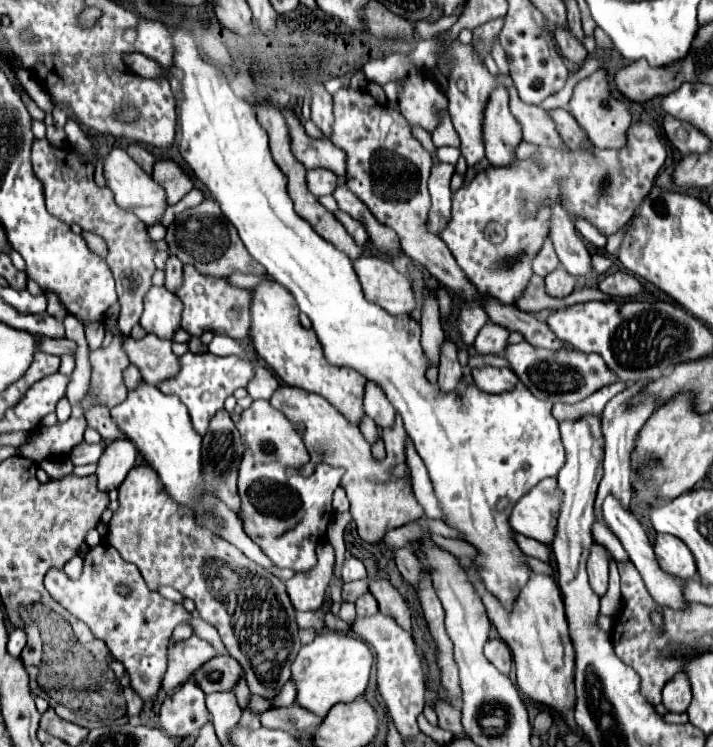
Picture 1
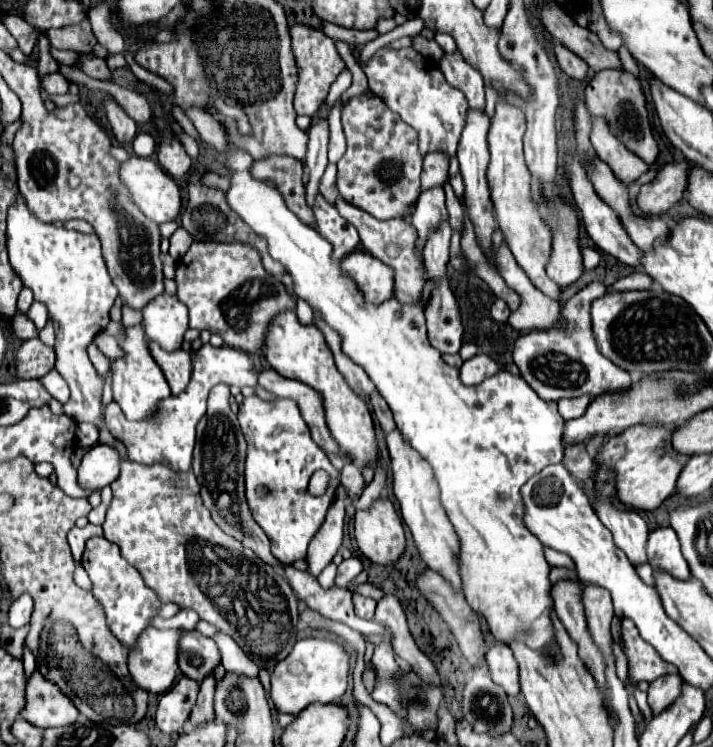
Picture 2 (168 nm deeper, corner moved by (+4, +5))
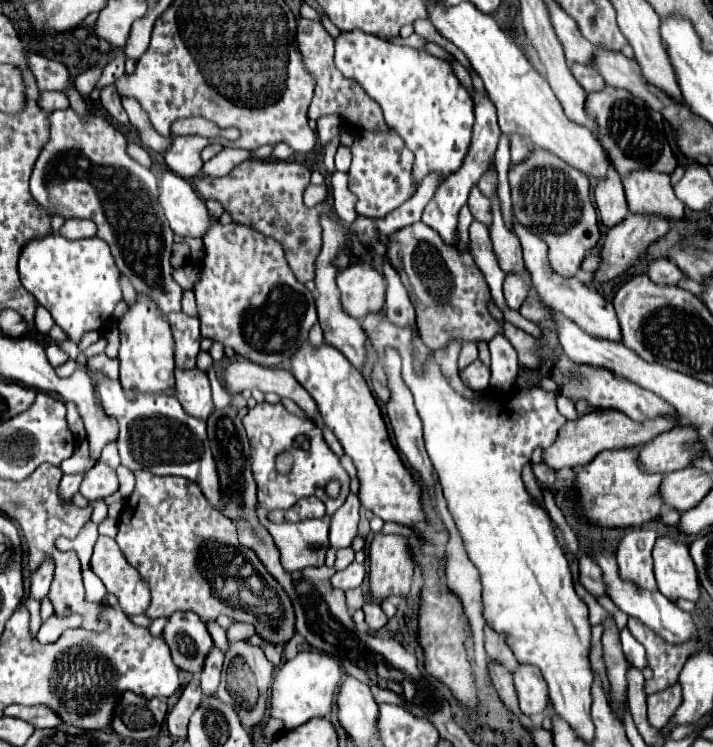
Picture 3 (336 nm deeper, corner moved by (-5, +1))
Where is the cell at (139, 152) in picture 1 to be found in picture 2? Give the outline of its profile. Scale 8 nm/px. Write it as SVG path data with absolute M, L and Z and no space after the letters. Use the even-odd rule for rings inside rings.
M108 97L102 101L104 105L104 111L106 111L106 117L112 125L112 131L116 135L116 139L124 145L124 143L132 143L132 139L136 137L136 123L120 109L120 105Z

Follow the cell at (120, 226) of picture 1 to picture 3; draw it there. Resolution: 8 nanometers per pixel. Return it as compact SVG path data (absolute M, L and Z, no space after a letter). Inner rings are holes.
M71 107L53 111L49 115L49 141L33 167L31 195L51 217L61 215L65 219L91 219L97 225L97 237L111 247L111 255L121 275L133 283L135 291L149 297L165 315L171 311L181 311L183 289L171 275L171 249L175 235L157 201L155 175L141 165L131 165L129 171L123 171L121 175L119 153L127 153L127 139L109 121L95 115L79 115Z

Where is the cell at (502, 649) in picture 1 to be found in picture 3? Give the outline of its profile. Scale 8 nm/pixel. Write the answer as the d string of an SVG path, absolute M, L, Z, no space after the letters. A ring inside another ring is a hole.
M519 663L513 671L513 683L519 697L519 707L523 715L531 713L543 713L547 707L549 691L547 683L541 677L541 671L535 665Z

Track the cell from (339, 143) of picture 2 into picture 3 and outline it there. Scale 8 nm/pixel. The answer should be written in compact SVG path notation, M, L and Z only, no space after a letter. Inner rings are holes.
M339 145L337 155L335 155L335 167L337 167L337 171L347 171L349 165L351 165L351 149Z

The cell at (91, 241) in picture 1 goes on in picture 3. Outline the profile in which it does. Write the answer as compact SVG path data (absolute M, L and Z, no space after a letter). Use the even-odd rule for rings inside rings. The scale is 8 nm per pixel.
M67 219L65 221L65 225L59 229L59 233L63 235L63 237L67 237L67 239L85 239L85 237L95 237L95 233L97 233L97 227L95 227L95 223L91 223L91 221L79 221L79 219Z

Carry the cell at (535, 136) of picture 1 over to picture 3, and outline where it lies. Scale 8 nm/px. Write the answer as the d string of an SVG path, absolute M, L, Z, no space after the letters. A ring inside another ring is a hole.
M659 257L655 261L649 261L649 265L647 265L647 277L651 281L655 281L655 283L661 283L661 285L675 285L685 275L667 257Z

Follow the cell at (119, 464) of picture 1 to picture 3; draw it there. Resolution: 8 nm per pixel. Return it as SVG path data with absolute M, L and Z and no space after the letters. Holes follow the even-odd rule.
M97 461L93 469L87 471L79 493L87 499L87 501L99 501L107 495L113 495L119 489L119 481L117 481L117 473L111 471L111 467L107 467L107 463Z

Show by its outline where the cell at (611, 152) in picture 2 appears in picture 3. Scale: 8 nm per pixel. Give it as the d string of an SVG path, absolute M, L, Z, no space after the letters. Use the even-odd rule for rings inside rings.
M631 171L623 177L627 205L633 213L661 213L683 219L683 203L675 197L669 175L657 171Z

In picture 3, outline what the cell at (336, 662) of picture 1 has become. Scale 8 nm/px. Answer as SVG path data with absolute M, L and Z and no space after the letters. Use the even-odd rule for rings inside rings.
M301 651L291 661L287 661L275 675L271 687L271 717L281 719L287 729L295 729L313 717L327 717L333 709L333 697L339 689L343 677L341 663L321 651Z

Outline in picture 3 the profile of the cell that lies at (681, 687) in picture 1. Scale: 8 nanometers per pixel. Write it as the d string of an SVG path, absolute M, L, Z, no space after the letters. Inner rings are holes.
M675 683L675 687L667 687L667 691L657 691L655 695L647 697L647 705L649 705L649 723L657 729L663 729L671 715L675 713L675 709L681 703L681 687L679 683Z

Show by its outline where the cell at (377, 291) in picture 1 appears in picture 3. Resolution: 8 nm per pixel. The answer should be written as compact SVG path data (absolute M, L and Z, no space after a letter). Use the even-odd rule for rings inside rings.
M355 263L341 269L337 287L345 311L355 319L363 319L367 311L381 311L385 305L385 275L367 263Z

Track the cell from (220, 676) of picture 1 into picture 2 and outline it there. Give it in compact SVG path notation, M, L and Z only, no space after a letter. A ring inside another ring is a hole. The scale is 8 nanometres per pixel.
M178 629L178 667L180 671L196 681L202 681L220 663L220 651L214 639L204 637L200 631Z

